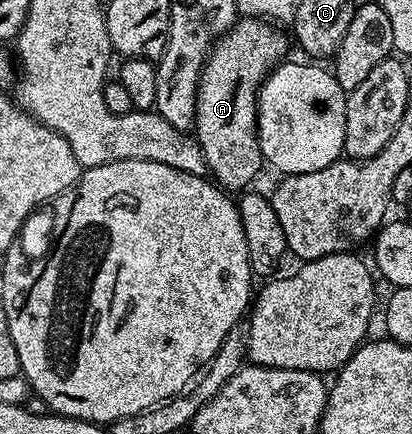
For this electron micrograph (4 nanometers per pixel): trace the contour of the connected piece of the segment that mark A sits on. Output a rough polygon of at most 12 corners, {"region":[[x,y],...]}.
{"region":[[241,18],[197,87],[195,138],[230,194],[261,172],[258,92],[290,54],[276,23]]}

